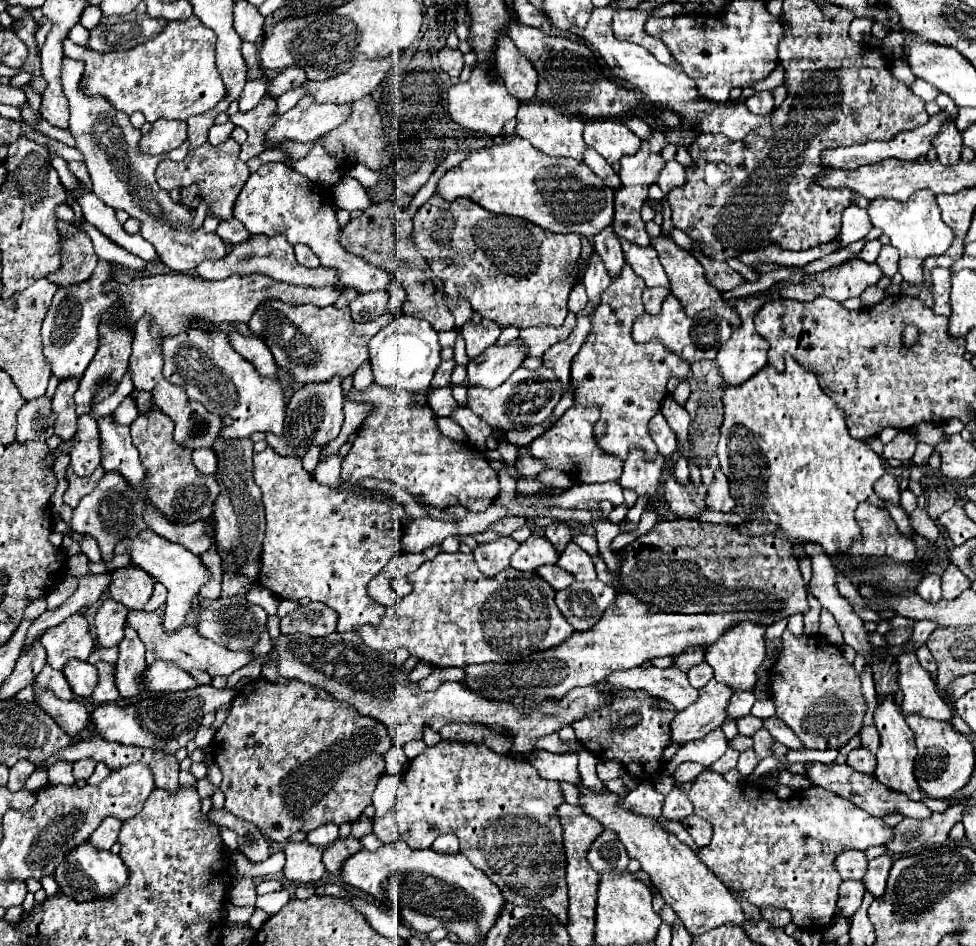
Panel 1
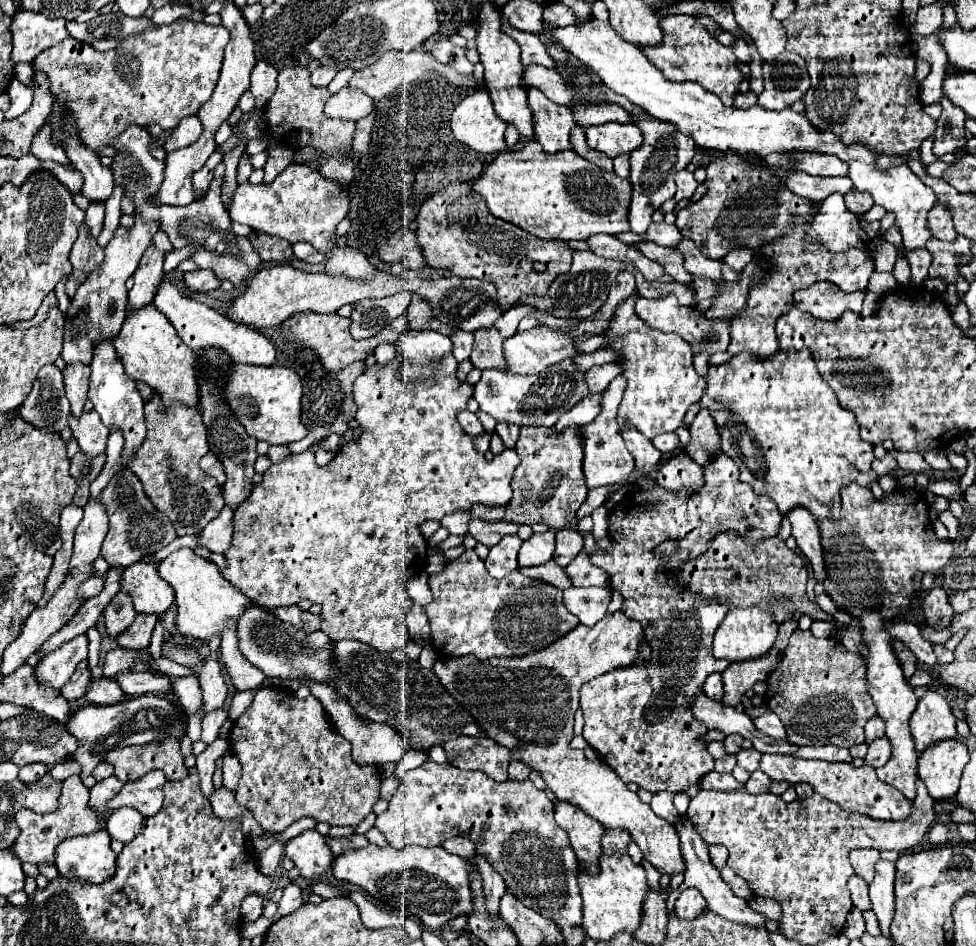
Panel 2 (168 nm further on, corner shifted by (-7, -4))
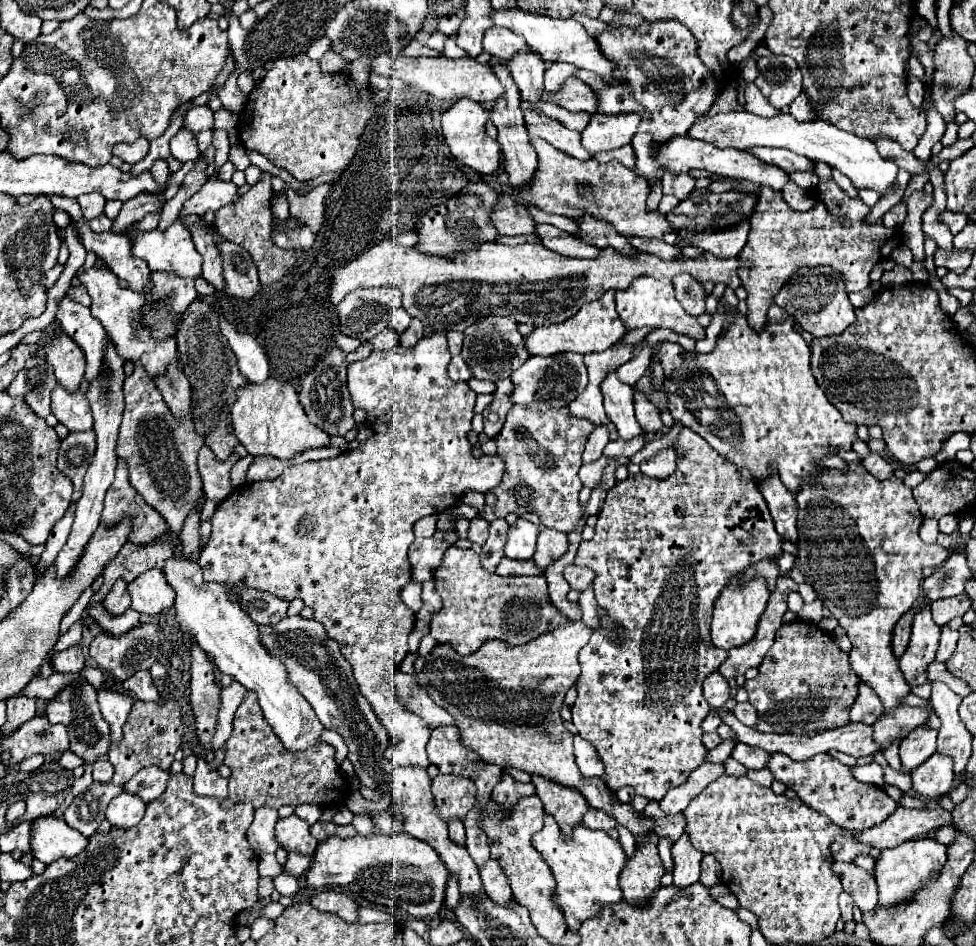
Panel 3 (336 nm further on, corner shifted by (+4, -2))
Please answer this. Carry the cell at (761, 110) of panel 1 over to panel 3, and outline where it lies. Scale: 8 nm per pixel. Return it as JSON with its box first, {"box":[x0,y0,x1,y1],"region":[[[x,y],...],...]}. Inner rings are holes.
{"box":[754,54,802,108],"region":[[[770,54],[758,58],[758,76],[754,84],[774,108],[784,108],[802,92],[802,74],[794,58],[784,54]]]}

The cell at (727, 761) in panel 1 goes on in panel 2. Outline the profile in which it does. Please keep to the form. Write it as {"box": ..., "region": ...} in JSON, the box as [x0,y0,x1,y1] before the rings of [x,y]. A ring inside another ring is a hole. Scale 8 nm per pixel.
{"box":[737,748,761,772],"region":[[[755,748],[741,750],[741,752],[737,754],[737,764],[743,766],[745,770],[749,770],[749,772],[759,770],[759,760],[761,760],[761,752],[757,752]]]}

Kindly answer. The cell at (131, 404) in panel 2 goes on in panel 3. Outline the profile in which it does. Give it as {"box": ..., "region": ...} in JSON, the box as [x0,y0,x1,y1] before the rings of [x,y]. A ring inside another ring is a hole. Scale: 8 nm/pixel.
{"box":[58,298,108,382],"region":[[[64,298],[58,304],[58,314],[62,330],[82,348],[86,356],[86,380],[92,382],[104,376],[104,356],[108,346],[108,334],[102,330],[102,324],[92,318],[90,310],[70,298]]]}

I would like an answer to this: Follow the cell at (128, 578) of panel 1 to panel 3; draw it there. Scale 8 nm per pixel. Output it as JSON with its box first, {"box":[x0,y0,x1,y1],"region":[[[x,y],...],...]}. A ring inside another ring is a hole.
{"box":[128,568,174,614],"region":[[[158,568],[134,578],[128,590],[132,600],[130,606],[142,614],[158,614],[174,604],[174,590]]]}

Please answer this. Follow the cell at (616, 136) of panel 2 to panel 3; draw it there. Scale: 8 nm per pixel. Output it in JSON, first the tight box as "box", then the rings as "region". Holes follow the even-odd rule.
{"box":[582,114,640,156],"region":[[[594,114],[586,130],[582,132],[582,146],[594,156],[596,152],[614,150],[630,144],[636,134],[640,116],[638,114]]]}

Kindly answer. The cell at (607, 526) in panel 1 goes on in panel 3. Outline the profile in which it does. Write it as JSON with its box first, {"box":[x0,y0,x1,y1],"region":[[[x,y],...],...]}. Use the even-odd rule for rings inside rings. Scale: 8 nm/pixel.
{"box":[414,620,654,846],"region":[[[578,620],[578,622],[566,622],[556,630],[552,630],[550,634],[542,634],[540,638],[524,646],[510,648],[498,640],[486,642],[476,654],[470,656],[460,656],[458,652],[454,652],[450,644],[436,644],[428,656],[418,658],[414,662],[416,678],[428,690],[430,698],[454,718],[454,724],[460,730],[462,744],[474,750],[480,756],[480,760],[488,764],[498,764],[502,768],[518,768],[528,774],[538,774],[550,782],[558,782],[562,786],[570,786],[578,790],[586,798],[590,808],[604,810],[606,814],[610,814],[618,824],[626,826],[634,834],[636,844],[642,846],[648,834],[654,832],[654,818],[636,812],[632,804],[614,802],[612,792],[608,790],[608,786],[600,776],[588,778],[580,774],[572,754],[572,734],[566,730],[560,718],[560,706],[564,702],[564,694],[568,692],[570,686],[574,686],[574,682],[580,676],[578,654],[588,644],[590,636],[592,630]]]}

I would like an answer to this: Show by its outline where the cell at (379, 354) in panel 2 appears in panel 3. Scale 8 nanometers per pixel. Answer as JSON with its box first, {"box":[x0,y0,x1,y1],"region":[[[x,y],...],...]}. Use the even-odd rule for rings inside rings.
{"box":[370,328,398,350],"region":[[[386,328],[386,330],[382,330],[380,334],[376,334],[372,340],[370,340],[370,344],[372,344],[372,348],[374,350],[388,350],[388,348],[394,348],[396,344],[398,344],[398,334],[392,330],[392,328]]]}

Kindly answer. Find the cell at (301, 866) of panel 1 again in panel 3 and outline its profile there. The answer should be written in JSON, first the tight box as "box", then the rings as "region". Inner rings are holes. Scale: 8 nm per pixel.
{"box":[276,816,316,856],"region":[[[288,816],[284,820],[278,820],[276,824],[276,840],[286,852],[296,852],[302,856],[314,856],[316,852],[316,838],[312,838],[310,826],[300,820],[298,816]]]}

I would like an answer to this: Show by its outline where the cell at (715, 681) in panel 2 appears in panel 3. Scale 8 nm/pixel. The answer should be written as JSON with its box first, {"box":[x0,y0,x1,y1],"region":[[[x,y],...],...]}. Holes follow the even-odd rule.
{"box":[704,672,730,708],"region":[[[714,672],[714,674],[710,674],[706,678],[706,682],[704,682],[704,698],[712,708],[724,706],[726,700],[730,698],[728,694],[730,694],[730,686],[718,672]]]}

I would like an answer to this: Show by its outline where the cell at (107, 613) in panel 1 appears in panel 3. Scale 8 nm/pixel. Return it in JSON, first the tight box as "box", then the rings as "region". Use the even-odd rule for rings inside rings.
{"box":[104,580,130,616],"region":[[[118,580],[114,586],[112,586],[112,590],[108,592],[108,596],[104,598],[104,608],[110,612],[110,614],[114,614],[114,616],[118,616],[118,614],[124,614],[126,610],[128,610],[128,606],[130,606],[130,596],[128,596],[128,590],[126,590],[126,582],[124,580]]]}

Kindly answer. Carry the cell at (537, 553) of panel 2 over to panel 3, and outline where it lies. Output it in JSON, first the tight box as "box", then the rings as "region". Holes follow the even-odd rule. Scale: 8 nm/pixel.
{"box":[506,518,538,560],"region":[[[518,518],[518,522],[510,526],[508,532],[506,556],[512,560],[530,560],[534,556],[536,538],[538,538],[538,526],[534,526],[524,518]]]}

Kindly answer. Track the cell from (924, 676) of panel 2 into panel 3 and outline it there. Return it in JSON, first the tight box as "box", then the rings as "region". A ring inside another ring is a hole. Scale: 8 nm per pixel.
{"box":[900,602,940,686],"region":[[[924,602],[912,622],[912,638],[906,654],[900,658],[900,670],[910,686],[924,684],[926,666],[934,660],[940,640],[940,626],[932,620],[932,608]]]}

